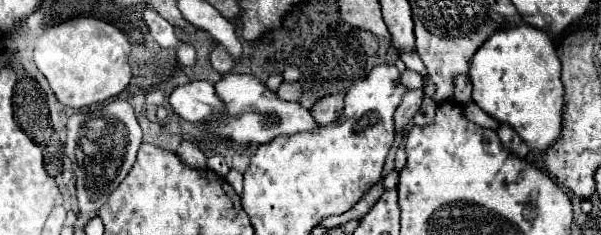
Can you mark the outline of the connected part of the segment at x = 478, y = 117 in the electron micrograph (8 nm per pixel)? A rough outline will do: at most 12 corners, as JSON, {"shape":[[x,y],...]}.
{"shape":[[466,103],[464,115],[480,127],[498,129],[500,123],[476,103]]}

